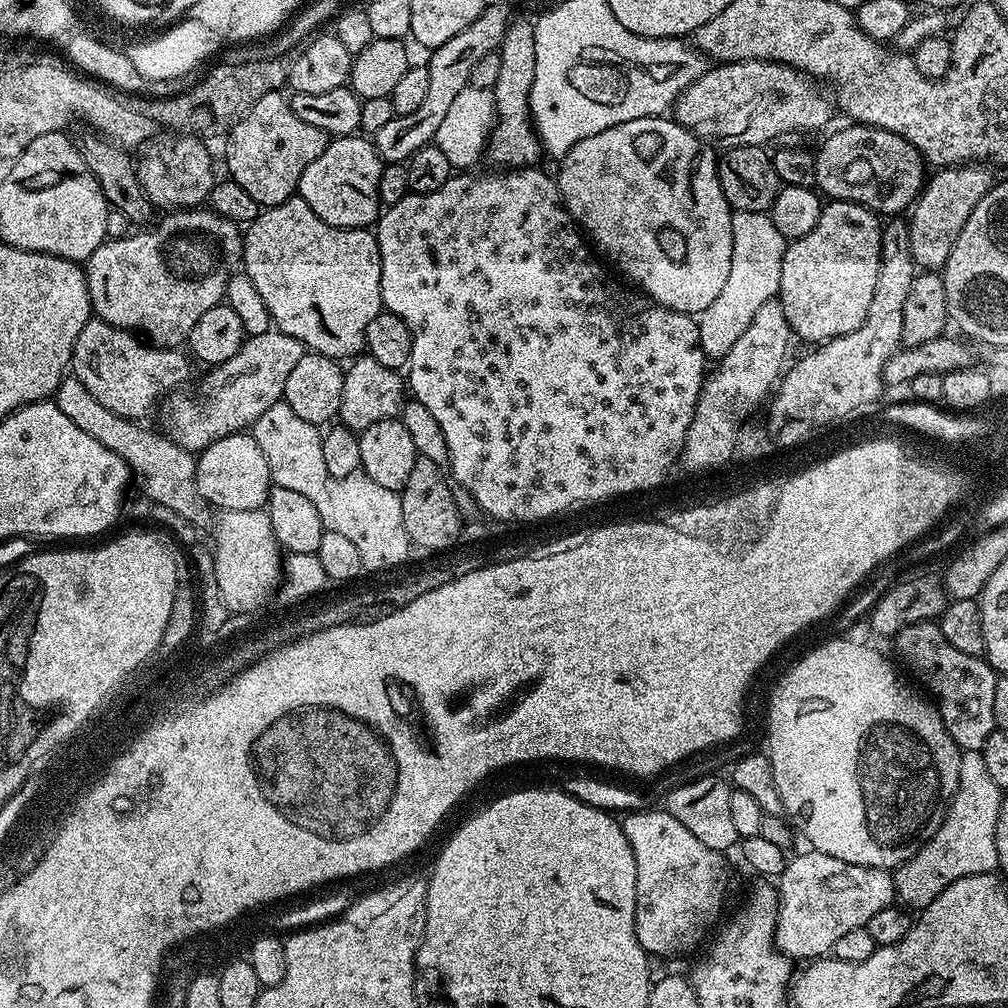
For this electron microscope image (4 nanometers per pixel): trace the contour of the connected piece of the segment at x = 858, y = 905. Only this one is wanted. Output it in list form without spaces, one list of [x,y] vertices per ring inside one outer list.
[[[807,851],[793,860],[791,857],[784,865],[784,873],[778,878],[780,909],[776,919],[776,946],[793,962],[811,962],[827,957],[835,949],[838,938],[843,938],[850,930],[867,926],[878,910],[893,907],[897,899],[896,882],[889,869],[854,866],[842,862],[842,858],[830,858],[830,854]]]

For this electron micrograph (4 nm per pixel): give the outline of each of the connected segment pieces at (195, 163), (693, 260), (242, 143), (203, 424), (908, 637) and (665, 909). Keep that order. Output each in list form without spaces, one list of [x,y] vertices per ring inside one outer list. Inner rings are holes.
[[[157,134],[143,145],[145,156],[138,160],[136,173],[140,175],[142,190],[146,190],[146,198],[160,210],[179,210],[182,208],[199,208],[207,201],[210,190],[215,186],[218,173],[212,169],[212,156],[203,139],[199,136],[185,134]]]
[[[667,115],[647,116],[646,118],[634,118],[634,122],[622,122],[618,126],[610,126],[610,130],[602,130],[602,134],[590,134],[590,138],[582,138],[582,142],[570,146],[570,150],[565,156],[559,157],[560,173],[555,173],[554,179],[560,188],[564,209],[572,215],[573,220],[583,229],[587,239],[595,245],[598,252],[598,247],[600,247],[599,255],[609,265],[612,263],[617,268],[615,271],[629,285],[635,286],[654,302],[658,302],[670,310],[699,314],[702,310],[706,310],[706,306],[710,306],[710,302],[714,302],[714,298],[718,298],[718,293],[722,290],[722,286],[730,274],[733,209],[724,197],[722,186],[719,184],[717,161],[717,153],[704,141],[699,140],[693,132],[677,124],[675,119],[669,118]]]
[[[283,91],[262,94],[262,98],[254,102],[226,133],[228,145],[224,148],[224,164],[228,167],[227,175],[238,182],[238,186],[242,186],[242,190],[246,190],[246,194],[250,194],[250,198],[254,198],[261,209],[273,208],[297,195],[302,170],[306,170],[306,166],[310,166],[310,162],[314,162],[314,158],[318,158],[318,154],[326,150],[330,139],[328,133],[318,130],[318,126],[302,122],[302,118],[294,114],[291,99],[284,95]]]
[[[275,330],[247,337],[242,350],[238,350],[230,362],[222,362],[205,371],[208,373],[193,396],[184,392],[188,390],[177,390],[164,397],[158,408],[159,427],[174,443],[193,454],[203,452],[224,436],[251,429],[270,406],[283,401],[286,378],[290,378],[294,365],[304,357],[305,351],[298,338]]]
[[[923,620],[906,626],[901,632],[896,633],[894,643],[896,643],[897,650],[900,651],[901,658],[908,663],[909,670],[929,688],[927,691],[940,710],[940,717],[950,738],[954,738],[956,745],[964,752],[981,751],[989,734],[997,731],[994,722],[994,686],[998,675],[996,669],[988,663],[987,659],[962,654],[962,650],[950,646],[950,642],[946,640],[946,634],[942,634],[939,623],[931,620]]]
[[[666,810],[650,811],[631,811],[622,820],[630,850],[634,850],[636,933],[638,942],[649,957],[673,958],[683,952],[694,951],[704,939],[709,939],[708,931],[721,923],[720,911],[724,908],[724,895],[728,892],[728,868],[724,865],[725,857],[710,850],[710,846],[702,846],[702,842],[698,842],[698,838],[694,838],[694,834],[690,834],[682,822],[678,822],[678,818]]]

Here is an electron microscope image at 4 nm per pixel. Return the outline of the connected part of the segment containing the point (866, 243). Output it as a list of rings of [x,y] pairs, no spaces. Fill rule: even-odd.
[[[828,200],[821,207],[814,230],[789,243],[782,258],[782,282],[778,299],[782,314],[786,314],[786,322],[797,341],[809,340],[809,345],[819,346],[825,340],[850,334],[862,326],[870,310],[870,302],[874,299],[874,282],[878,282],[881,231],[881,217],[866,206],[845,200]]]

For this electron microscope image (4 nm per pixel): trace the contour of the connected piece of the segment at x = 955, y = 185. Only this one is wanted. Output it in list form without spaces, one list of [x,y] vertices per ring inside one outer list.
[[[980,162],[944,166],[937,171],[940,173],[933,180],[931,177],[925,183],[923,192],[910,209],[908,220],[910,250],[921,269],[943,269],[944,263],[950,258],[950,250],[954,250],[954,242],[958,242],[958,234],[962,234],[962,226],[966,226],[966,218],[970,218],[976,203],[993,186],[991,170],[991,167]]]

